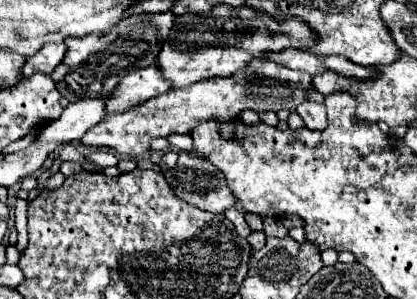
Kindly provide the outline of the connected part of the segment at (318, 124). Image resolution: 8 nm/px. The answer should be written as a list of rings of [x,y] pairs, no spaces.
[[[302,103],[296,107],[300,117],[310,129],[324,129],[324,107],[322,103]]]

